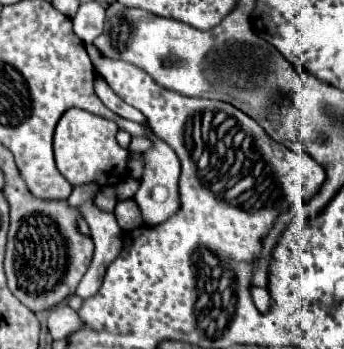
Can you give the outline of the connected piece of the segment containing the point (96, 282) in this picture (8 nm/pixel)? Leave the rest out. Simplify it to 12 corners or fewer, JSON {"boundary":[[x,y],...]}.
{"boundary":[[93,201],[79,209],[91,229],[95,255],[77,287],[87,299],[101,289],[107,267],[123,249],[115,215]]}

